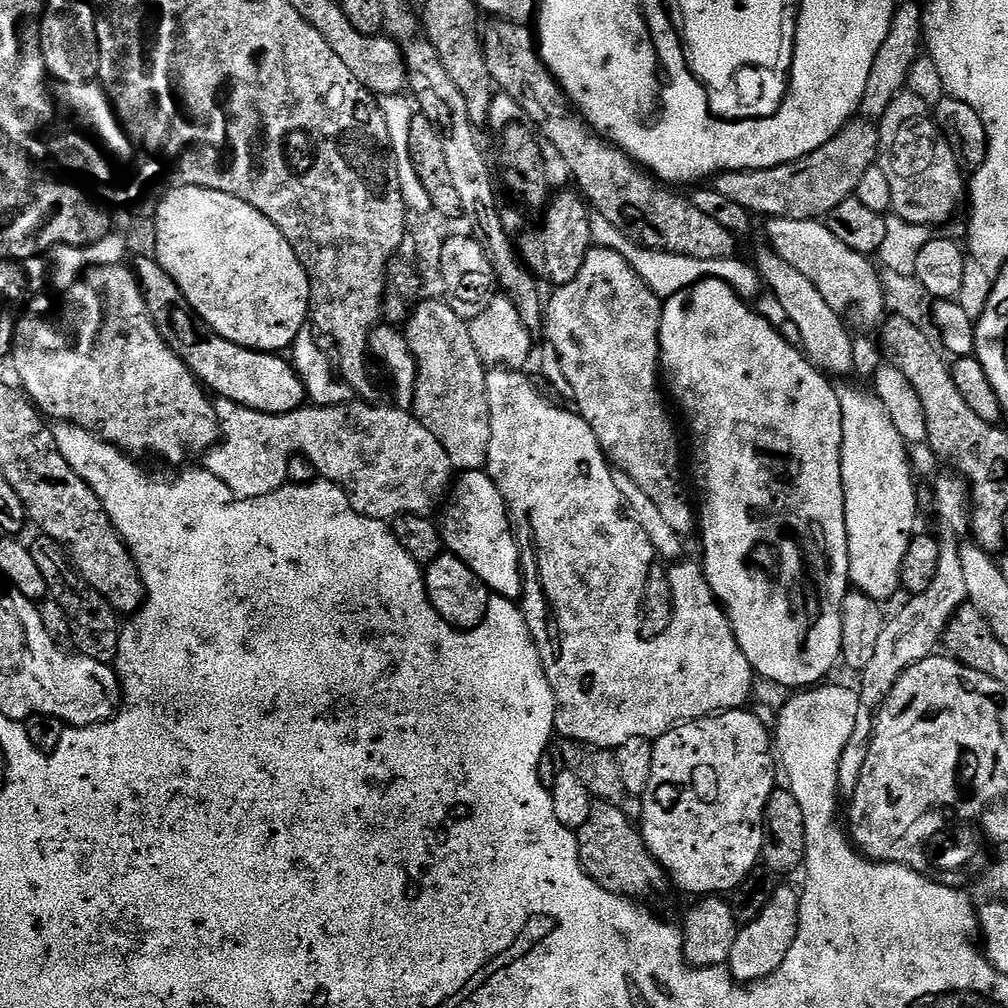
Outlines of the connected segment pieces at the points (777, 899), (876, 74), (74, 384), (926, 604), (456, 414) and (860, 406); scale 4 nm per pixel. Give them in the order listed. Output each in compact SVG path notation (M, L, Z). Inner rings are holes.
M777 885L772 892L770 902L762 914L750 923L743 925L735 939L734 947L729 956L728 969L740 983L752 983L768 977L780 968L786 954L797 937L800 921L800 895L797 889Z
M918 3L904 4L897 7L890 34L886 42L882 42L882 50L874 58L874 66L870 70L870 82L866 82L866 94L862 94L860 112L867 119L876 122L886 114L890 102L905 91L908 86L908 75L914 66L914 62L922 55L922 45L924 44L924 9Z
M118 264L89 268L63 298L65 298L64 313L61 314L57 324L50 317L44 316L51 310L51 302L44 296L38 297L36 301L33 299L26 308L29 316L25 315L19 321L14 345L14 361L16 360L16 368L20 371L21 381L19 380L19 383L28 399L40 409L49 421L76 424L79 428L93 432L100 439L105 440L107 444L113 444L115 448L128 454L157 452L160 456L172 456L175 452L184 451L204 454L208 449L216 447L221 439L220 417L216 414L216 404L213 397L206 391L204 384L197 380L195 373L188 368L186 362L178 354L174 354L172 347L166 343L162 334L156 329L156 323L152 321L152 315L148 312L148 304L144 300L144 289L141 288L140 281L131 267Z
M941 543L938 575L935 576L933 584L927 590L922 590L922 594L911 597L907 602L909 604L893 620L891 617L885 623L882 634L878 638L874 659L870 661L870 666L866 666L859 673L858 722L854 722L854 734L850 734L850 742L840 759L840 774L843 783L848 786L855 785L862 766L866 766L866 754L870 754L870 742L874 738L876 715L886 702L890 690L894 690L894 682L898 682L898 678L902 678L902 674L910 670L910 666L925 660L927 656L937 651L944 633L948 630L948 623L956 614L956 609L969 603L966 573L962 570L962 558L957 545Z
M421 299L406 325L408 345L416 359L416 397L411 407L422 426L440 439L453 469L475 472L487 465L490 450L488 372L474 348L466 321L443 299L428 299Z
M856 388L843 389L840 405L848 578L855 591L887 602L900 588L902 558L906 558L906 550L917 531L916 480L908 461L909 449L875 395L867 396Z

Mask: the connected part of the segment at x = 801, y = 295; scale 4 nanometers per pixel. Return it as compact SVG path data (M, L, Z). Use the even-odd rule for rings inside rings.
M768 246L757 250L756 268L761 278L776 291L776 300L781 310L788 315L789 322L796 327L801 340L799 343L808 359L828 374L850 371L856 364L856 352L852 349L852 336L844 325L845 317L831 308L814 283Z

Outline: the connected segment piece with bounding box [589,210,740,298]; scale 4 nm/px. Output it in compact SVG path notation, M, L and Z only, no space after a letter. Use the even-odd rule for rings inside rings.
M592 210L589 216L593 241L599 247L609 248L625 256L632 263L637 274L646 282L646 286L650 286L650 290L655 296L667 298L679 292L689 291L695 288L701 280L709 279L736 282L736 279L740 276L740 268L736 265L737 261L735 259L695 260L694 258L686 258L685 256L675 256L669 252L653 252L640 247L635 240L629 240L626 233L618 231L613 226L610 218L606 218L606 214Z

